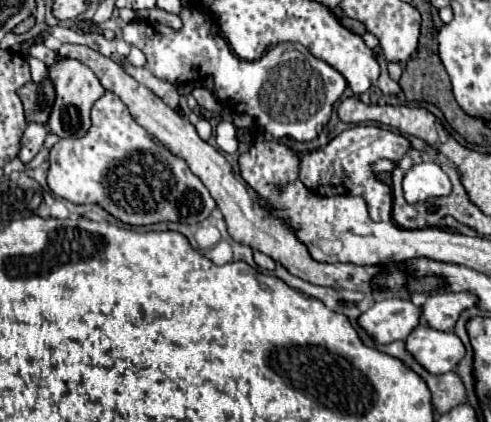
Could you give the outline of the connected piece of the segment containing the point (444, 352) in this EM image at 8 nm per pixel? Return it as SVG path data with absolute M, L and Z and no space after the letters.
M423 323L409 333L405 347L407 353L411 353L413 359L433 375L451 371L465 355L465 347L453 331L437 331Z

